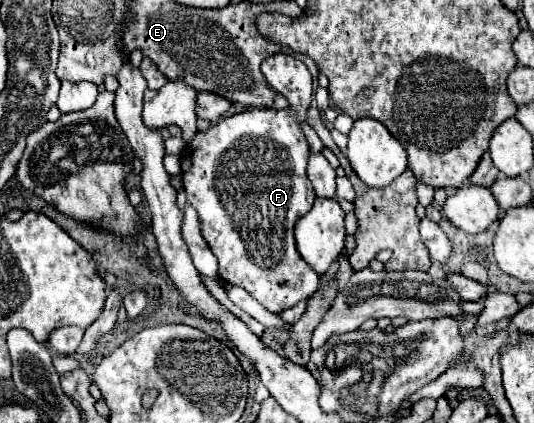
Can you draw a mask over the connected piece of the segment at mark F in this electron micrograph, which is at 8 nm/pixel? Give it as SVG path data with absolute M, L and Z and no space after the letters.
M276 53L276 55L270 55L266 61L263 61L261 65L261 71L265 75L266 80L275 91L283 95L290 103L288 109L250 109L250 111L244 111L244 113L236 113L232 117L226 117L218 123L214 123L208 131L204 133L196 133L194 141L186 145L184 153L180 155L180 163L182 163L182 183L184 183L184 191L186 191L186 197L188 197L188 203L196 209L198 217L200 217L200 229L202 229L202 237L206 239L210 251L214 253L214 257L218 259L218 275L222 281L230 283L230 285L238 285L238 287L244 287L258 303L262 303L268 311L272 313L282 313L290 307L294 307L298 301L302 299L308 299L316 287L318 287L318 273L308 267L302 257L298 255L296 251L296 245L294 245L294 225L296 221L306 215L312 205L314 205L314 199L316 199L316 193L312 189L312 183L306 175L306 165L308 165L308 157L310 157L310 151L308 151L308 141L304 137L304 131L302 131L302 123L306 121L306 110L310 106L313 98L313 80L308 67L296 59L294 55L286 55L286 53Z

